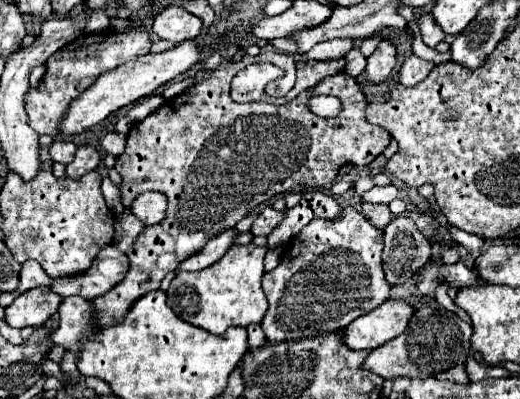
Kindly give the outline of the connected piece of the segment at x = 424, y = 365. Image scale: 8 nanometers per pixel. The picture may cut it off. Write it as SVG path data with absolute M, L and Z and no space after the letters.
M421 307L419 311L413 313L407 329L399 337L387 341L379 349L369 351L369 355L361 363L361 369L373 371L375 375L379 375L383 379L433 377L435 373L441 373L455 365L465 363L467 355L471 353L469 339L471 339L471 325L467 321L459 319L453 311Z

